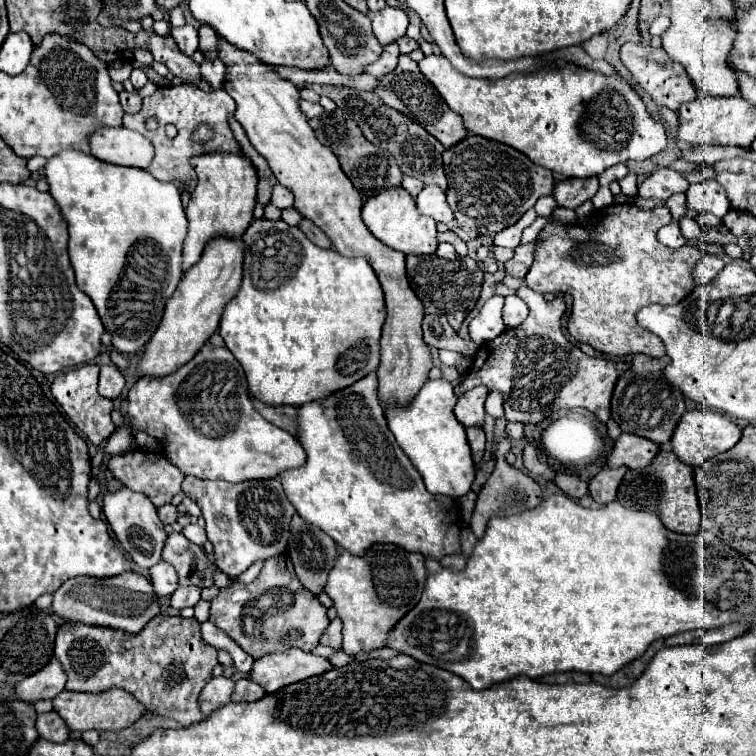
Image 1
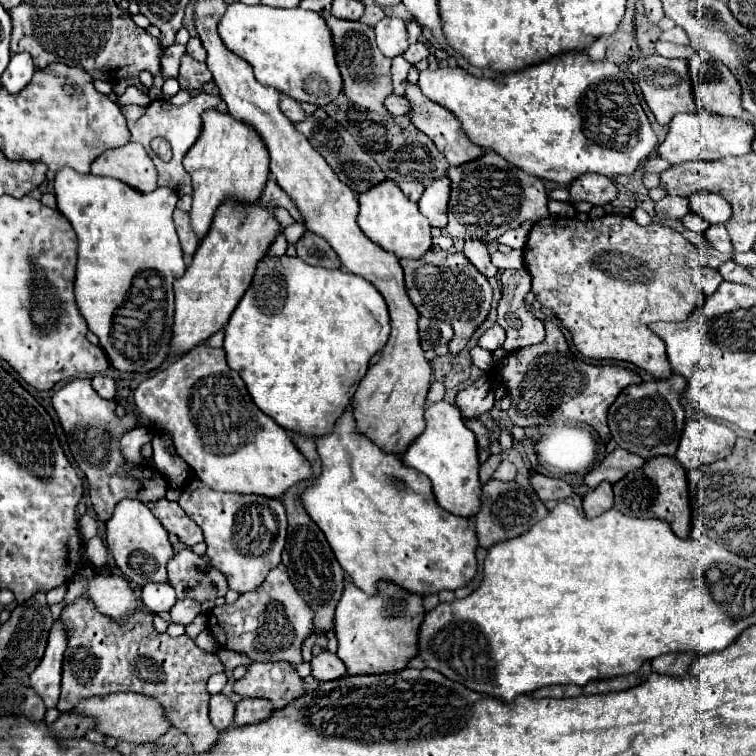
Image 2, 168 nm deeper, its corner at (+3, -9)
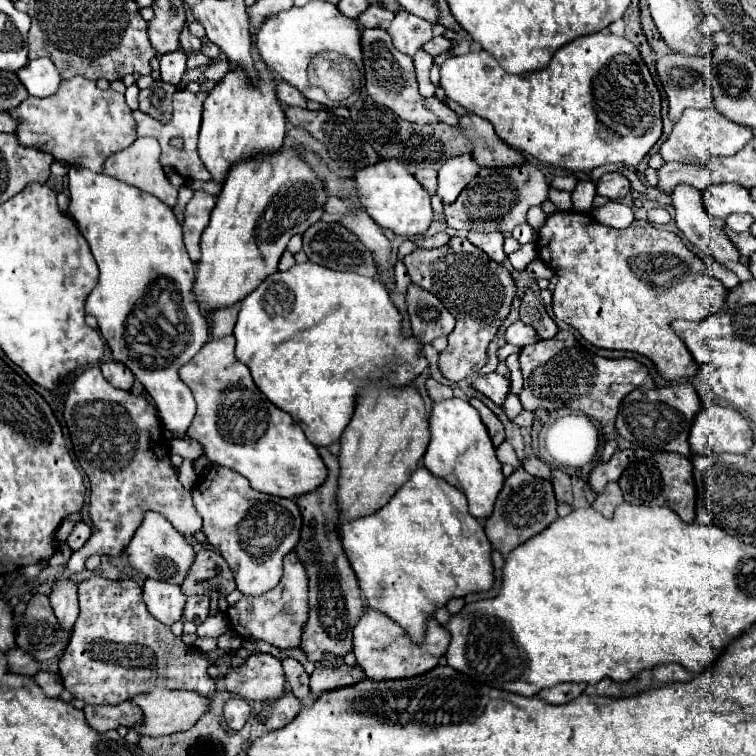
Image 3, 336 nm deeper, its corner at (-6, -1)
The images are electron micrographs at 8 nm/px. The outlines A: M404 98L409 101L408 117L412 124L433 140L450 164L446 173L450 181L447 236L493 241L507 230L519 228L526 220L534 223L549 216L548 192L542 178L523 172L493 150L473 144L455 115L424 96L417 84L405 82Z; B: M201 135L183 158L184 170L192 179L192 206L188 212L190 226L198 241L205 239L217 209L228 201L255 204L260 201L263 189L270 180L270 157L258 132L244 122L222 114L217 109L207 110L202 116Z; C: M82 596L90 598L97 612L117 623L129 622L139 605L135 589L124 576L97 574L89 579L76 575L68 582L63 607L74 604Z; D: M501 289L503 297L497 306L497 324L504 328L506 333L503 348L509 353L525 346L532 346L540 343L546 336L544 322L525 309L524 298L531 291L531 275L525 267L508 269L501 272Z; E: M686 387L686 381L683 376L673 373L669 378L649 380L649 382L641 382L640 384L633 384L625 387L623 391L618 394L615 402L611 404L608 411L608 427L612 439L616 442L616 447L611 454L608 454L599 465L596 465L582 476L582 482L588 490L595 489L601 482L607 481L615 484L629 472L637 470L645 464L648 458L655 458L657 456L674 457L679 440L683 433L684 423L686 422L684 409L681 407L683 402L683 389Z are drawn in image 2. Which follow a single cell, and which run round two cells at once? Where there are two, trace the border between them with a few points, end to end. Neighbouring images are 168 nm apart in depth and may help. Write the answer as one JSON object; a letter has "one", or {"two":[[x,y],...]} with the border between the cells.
{"A":{"two":[[484,149],[475,159],[450,166]]},"B":"one","C":"one","D":"one","E":{"two":[[618,447],[620,446],[627,451],[636,453],[645,461]]}}

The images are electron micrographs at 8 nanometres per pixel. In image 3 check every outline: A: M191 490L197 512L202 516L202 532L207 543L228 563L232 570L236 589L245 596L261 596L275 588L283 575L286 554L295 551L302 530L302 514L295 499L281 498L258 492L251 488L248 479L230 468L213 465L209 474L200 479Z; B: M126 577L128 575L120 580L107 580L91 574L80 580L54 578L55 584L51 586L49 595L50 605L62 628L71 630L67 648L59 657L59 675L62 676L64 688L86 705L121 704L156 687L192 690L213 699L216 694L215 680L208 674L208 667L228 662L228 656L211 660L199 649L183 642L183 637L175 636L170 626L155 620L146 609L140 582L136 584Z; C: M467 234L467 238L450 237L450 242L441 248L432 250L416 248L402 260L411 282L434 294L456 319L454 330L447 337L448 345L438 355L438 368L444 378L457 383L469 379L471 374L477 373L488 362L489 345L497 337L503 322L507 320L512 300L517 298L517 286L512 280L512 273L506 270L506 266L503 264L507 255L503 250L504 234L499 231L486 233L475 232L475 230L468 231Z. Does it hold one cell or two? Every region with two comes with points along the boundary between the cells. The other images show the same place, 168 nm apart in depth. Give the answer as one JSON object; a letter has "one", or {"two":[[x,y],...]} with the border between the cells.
{"A":"one","B":{"two":[[78,580],[76,583],[78,615],[71,630]]},"C":{"two":[[467,238],[493,259],[502,263]]}}

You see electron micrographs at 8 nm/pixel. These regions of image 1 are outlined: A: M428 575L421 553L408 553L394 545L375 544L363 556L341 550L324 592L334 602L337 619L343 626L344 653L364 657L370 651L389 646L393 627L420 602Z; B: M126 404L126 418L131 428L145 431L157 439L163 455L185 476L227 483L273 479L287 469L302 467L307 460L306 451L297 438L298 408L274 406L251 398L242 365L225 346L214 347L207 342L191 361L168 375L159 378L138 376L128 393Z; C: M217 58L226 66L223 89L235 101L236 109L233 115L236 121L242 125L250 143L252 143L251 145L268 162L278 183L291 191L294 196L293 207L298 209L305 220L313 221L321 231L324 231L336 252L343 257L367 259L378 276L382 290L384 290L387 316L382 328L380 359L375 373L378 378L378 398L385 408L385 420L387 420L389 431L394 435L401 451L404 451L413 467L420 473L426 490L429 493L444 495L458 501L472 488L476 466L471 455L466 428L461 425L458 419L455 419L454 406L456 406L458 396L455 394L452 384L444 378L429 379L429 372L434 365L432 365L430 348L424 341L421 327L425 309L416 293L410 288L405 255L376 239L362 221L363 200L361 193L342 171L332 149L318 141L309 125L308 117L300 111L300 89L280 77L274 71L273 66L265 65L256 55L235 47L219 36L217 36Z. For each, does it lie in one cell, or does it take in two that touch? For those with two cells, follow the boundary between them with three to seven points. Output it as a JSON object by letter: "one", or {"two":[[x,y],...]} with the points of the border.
{"A":"one","B":{"two":[[253,398],[252,405],[269,422],[296,436]]},"C":{"two":[[428,378],[406,406],[393,404],[385,408]]}}

